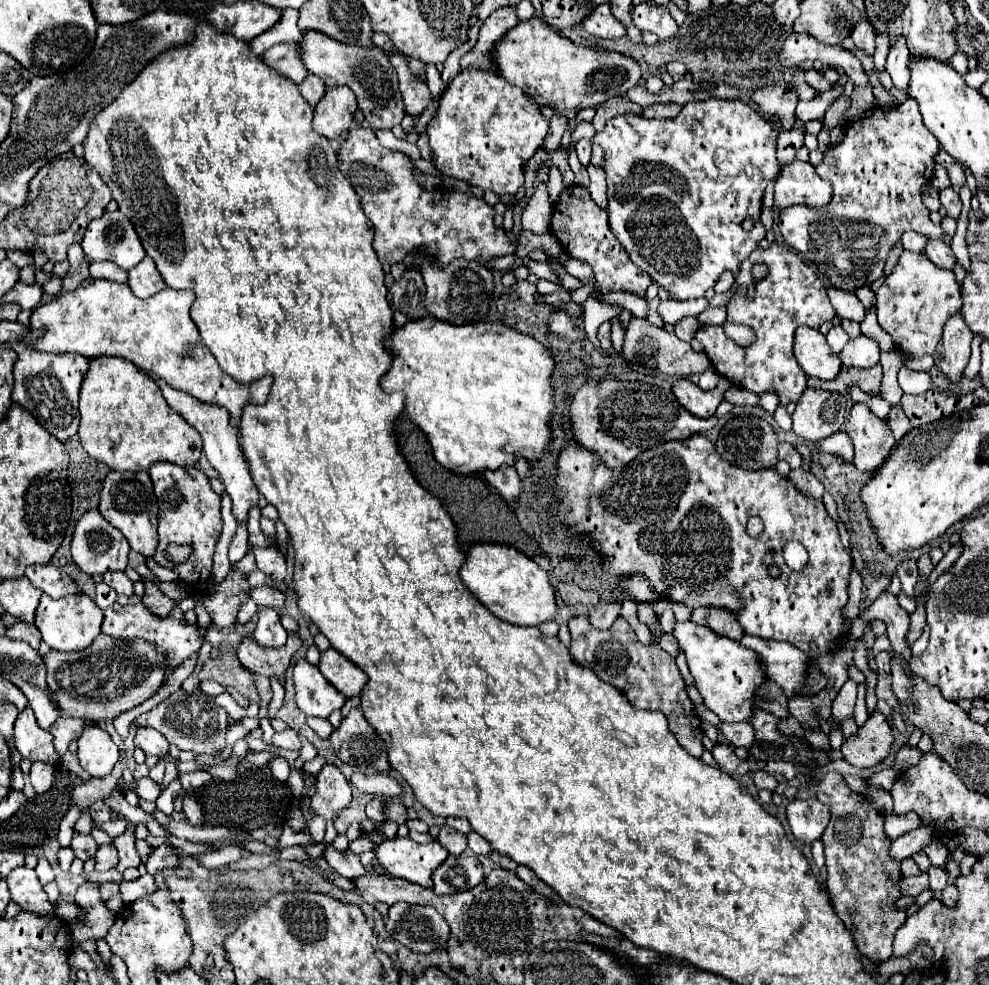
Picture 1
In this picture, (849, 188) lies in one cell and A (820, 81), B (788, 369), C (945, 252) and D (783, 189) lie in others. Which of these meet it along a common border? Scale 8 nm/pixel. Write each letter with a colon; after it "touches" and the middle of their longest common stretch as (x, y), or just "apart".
A: apart
B: touches (800, 256)
C: touches (936, 238)
D: touches (811, 205)

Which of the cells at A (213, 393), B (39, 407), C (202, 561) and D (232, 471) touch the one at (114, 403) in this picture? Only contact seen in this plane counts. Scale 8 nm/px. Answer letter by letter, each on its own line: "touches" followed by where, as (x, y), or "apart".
A: touches (123, 358)
B: touches (78, 397)
C: touches (170, 462)
D: touches (177, 412)

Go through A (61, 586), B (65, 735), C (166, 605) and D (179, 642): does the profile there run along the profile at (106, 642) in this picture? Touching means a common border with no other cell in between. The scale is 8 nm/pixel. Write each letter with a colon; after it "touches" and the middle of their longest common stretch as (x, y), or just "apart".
A: apart
B: touches (75, 717)
C: apart
D: touches (147, 640)

